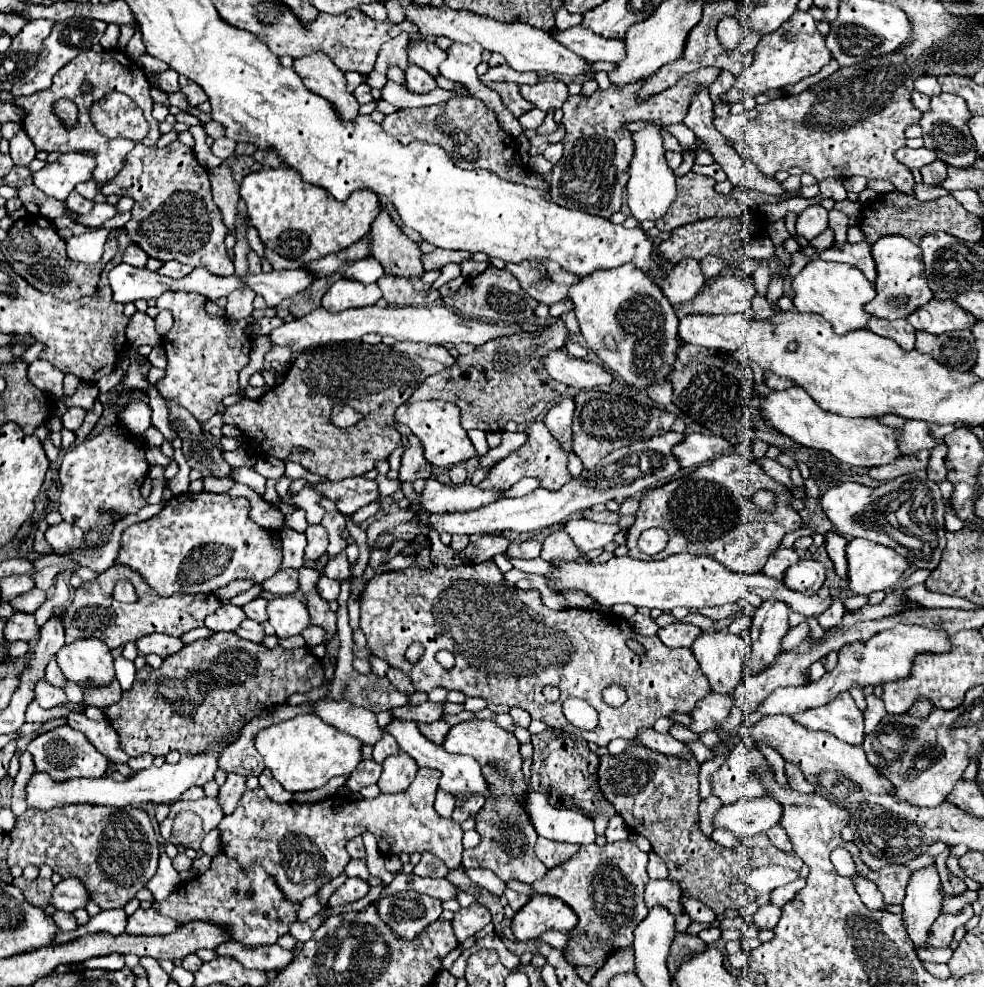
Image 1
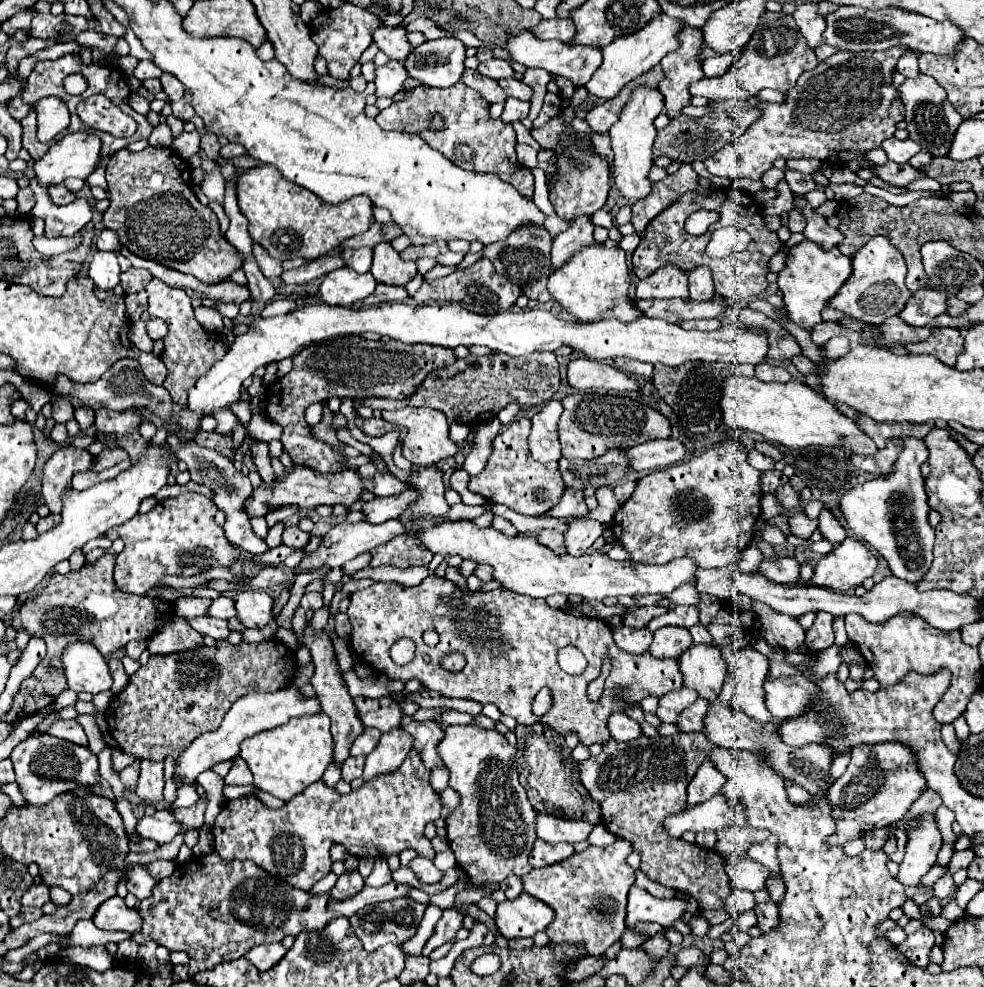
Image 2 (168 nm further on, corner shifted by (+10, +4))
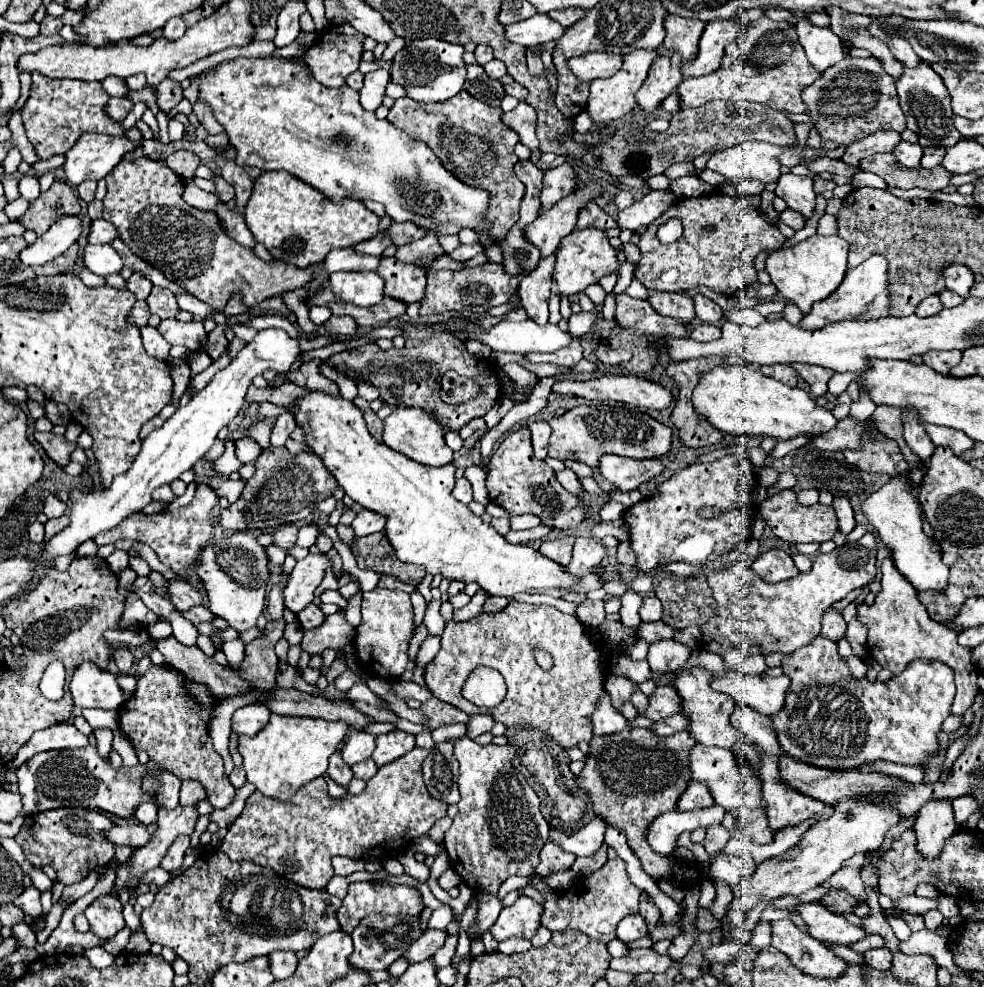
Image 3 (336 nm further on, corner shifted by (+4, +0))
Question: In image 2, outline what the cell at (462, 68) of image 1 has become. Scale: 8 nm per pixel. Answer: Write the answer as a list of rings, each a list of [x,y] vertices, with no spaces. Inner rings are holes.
[[[444,36],[438,40],[416,46],[406,58],[404,66],[408,74],[430,88],[448,88],[460,82],[464,72],[466,46],[454,38]]]

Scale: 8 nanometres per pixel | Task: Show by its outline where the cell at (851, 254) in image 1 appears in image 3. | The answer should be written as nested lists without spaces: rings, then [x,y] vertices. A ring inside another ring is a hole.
[[[782,174],[776,184],[774,194],[780,196],[788,204],[788,208],[802,212],[806,218],[812,216],[812,210],[816,204],[816,194],[812,190],[812,178]]]

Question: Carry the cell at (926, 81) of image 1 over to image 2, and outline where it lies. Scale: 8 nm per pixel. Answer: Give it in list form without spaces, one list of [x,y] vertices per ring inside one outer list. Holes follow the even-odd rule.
[[[904,54],[904,56],[898,60],[896,70],[898,70],[900,74],[904,74],[906,78],[918,78],[918,76],[920,76],[918,56],[916,56],[916,54]]]

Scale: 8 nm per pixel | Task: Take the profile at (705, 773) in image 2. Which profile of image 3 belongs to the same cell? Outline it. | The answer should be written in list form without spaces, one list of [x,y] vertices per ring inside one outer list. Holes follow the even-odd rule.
[[[690,782],[690,786],[684,790],[684,794],[678,798],[676,810],[696,810],[696,808],[708,808],[714,804],[714,798],[710,796],[710,790],[702,782]]]

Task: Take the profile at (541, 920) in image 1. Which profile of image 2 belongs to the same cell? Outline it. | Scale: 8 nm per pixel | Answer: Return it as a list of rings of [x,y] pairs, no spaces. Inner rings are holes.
[[[522,892],[516,900],[504,900],[496,910],[496,926],[504,938],[524,938],[544,932],[552,922],[552,908]]]

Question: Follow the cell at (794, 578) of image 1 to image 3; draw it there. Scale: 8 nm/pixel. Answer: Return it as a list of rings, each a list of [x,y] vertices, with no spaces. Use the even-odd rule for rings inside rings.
[[[772,550],[762,552],[754,560],[752,570],[766,582],[782,582],[798,574],[798,568],[794,566],[792,558],[786,552],[772,552]]]

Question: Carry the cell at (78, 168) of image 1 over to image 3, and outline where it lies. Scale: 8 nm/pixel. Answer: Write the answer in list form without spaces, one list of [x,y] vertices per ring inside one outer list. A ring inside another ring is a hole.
[[[82,134],[72,150],[66,152],[64,172],[70,186],[78,186],[84,180],[104,178],[126,152],[138,148],[140,142],[132,142],[124,136],[108,134]]]

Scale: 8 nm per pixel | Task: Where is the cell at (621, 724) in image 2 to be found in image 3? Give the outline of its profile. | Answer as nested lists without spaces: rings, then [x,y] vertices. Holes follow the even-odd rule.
[[[604,692],[604,696],[598,700],[598,706],[596,706],[590,722],[594,726],[594,736],[622,732],[628,726],[626,718],[616,708],[612,708],[612,700],[610,700],[608,692]]]

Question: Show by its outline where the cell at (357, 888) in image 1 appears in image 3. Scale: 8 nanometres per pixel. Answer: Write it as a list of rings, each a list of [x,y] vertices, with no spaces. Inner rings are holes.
[[[352,882],[350,888],[348,888],[346,898],[342,900],[342,906],[340,906],[336,918],[338,918],[340,926],[342,926],[342,930],[350,934],[358,926],[358,922],[364,916],[372,914],[372,912],[384,914],[384,916],[388,916],[388,914],[406,914],[406,916],[418,918],[422,910],[424,910],[422,896],[412,886],[406,886],[406,884],[388,884],[388,882],[374,882],[374,884],[372,882]]]

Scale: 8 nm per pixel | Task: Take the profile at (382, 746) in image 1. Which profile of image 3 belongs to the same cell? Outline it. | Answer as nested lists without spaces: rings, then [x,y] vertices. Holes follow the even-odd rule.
[[[350,730],[348,732],[348,738],[344,742],[344,748],[342,748],[342,760],[352,766],[352,764],[358,764],[362,760],[366,760],[372,752],[374,752],[374,738],[372,734],[366,734],[362,730]]]

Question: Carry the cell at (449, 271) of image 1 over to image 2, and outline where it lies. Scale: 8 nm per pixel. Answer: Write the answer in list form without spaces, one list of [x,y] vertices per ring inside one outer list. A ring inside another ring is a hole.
[[[446,252],[446,254],[440,254],[436,258],[436,262],[438,262],[438,266],[458,266],[462,262],[462,258],[464,258],[464,254],[460,254],[460,252]]]

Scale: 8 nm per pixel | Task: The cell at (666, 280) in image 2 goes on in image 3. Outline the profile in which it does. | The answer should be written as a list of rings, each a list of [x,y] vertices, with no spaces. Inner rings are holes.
[[[652,292],[648,302],[658,310],[658,314],[676,318],[682,324],[690,324],[694,320],[694,302],[690,296],[680,292]]]

